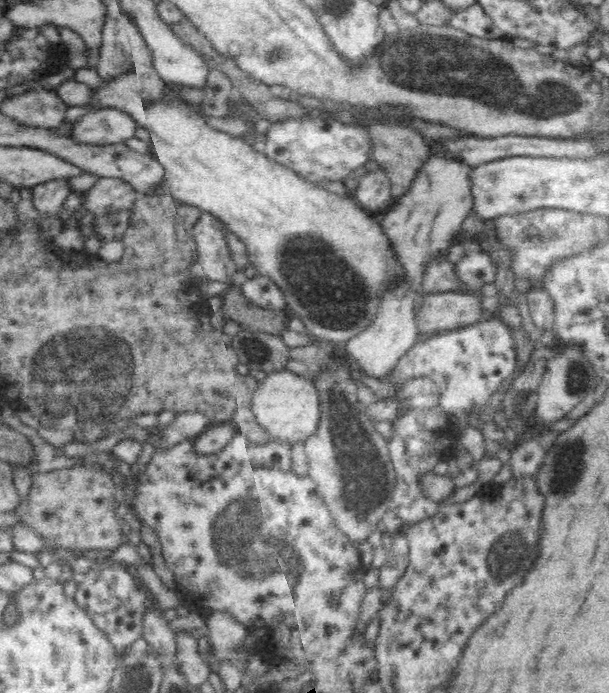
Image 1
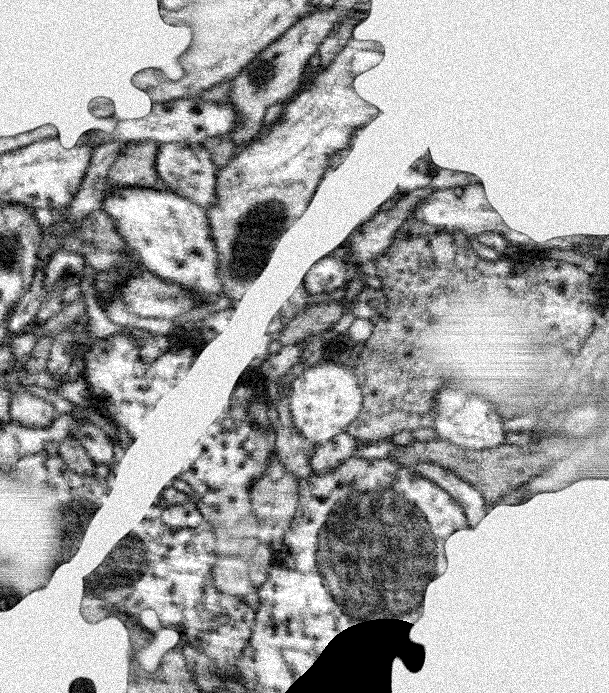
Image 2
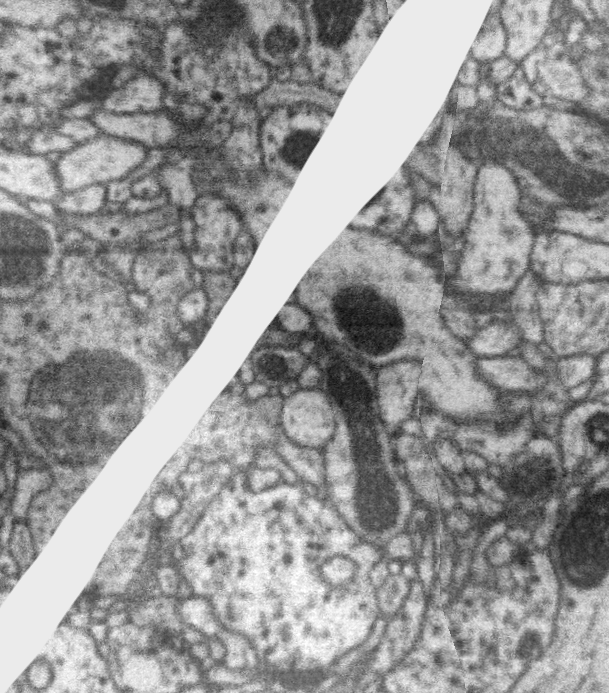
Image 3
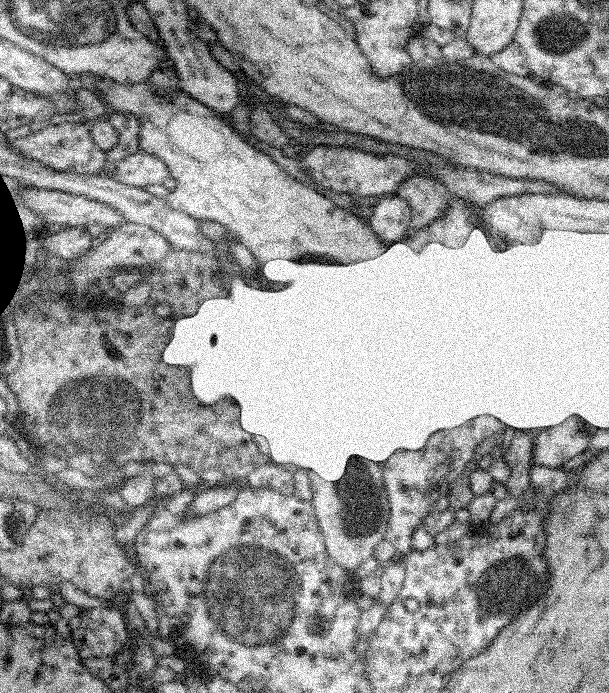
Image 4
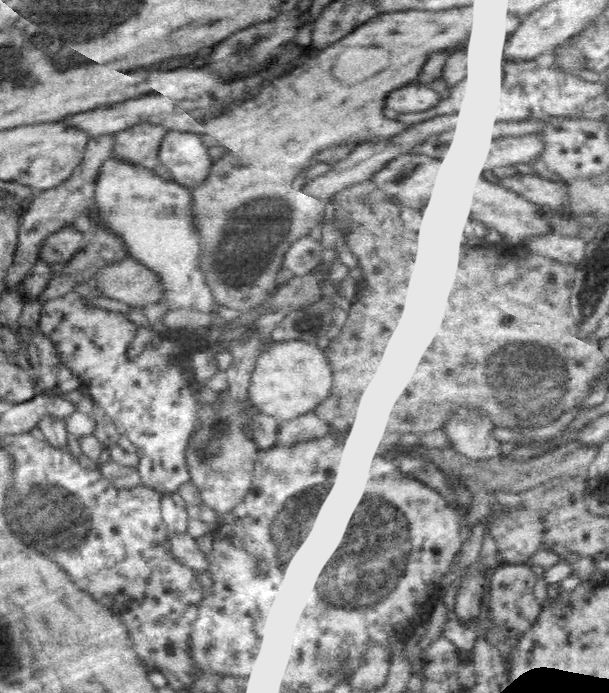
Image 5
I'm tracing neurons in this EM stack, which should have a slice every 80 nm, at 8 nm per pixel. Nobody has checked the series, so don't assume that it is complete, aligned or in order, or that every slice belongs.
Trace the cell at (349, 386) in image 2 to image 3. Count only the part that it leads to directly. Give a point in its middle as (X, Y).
(306, 417)

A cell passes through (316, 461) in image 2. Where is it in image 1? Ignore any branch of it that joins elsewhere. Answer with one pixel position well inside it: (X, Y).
(273, 455)

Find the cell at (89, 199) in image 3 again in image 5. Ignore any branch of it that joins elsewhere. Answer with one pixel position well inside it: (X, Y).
(533, 188)

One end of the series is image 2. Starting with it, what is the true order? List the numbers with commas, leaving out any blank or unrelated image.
2, 5, 4, 1, 3

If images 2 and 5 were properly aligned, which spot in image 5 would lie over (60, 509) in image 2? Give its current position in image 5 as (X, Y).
(27, 484)

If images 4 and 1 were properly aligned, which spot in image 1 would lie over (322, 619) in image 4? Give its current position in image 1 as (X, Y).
(333, 596)

